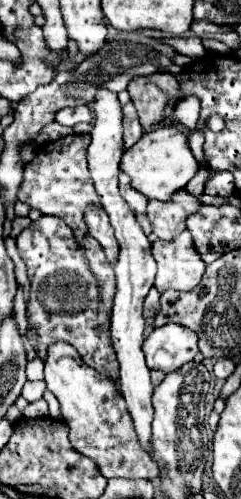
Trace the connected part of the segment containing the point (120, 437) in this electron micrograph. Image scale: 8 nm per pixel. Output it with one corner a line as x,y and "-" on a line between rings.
52,344
44,366
48,390
60,402
60,420
70,428
72,446
86,458
94,460
100,474
106,478
158,478
156,462
140,446
132,418
126,410
120,388
80,360
80,354
70,344

